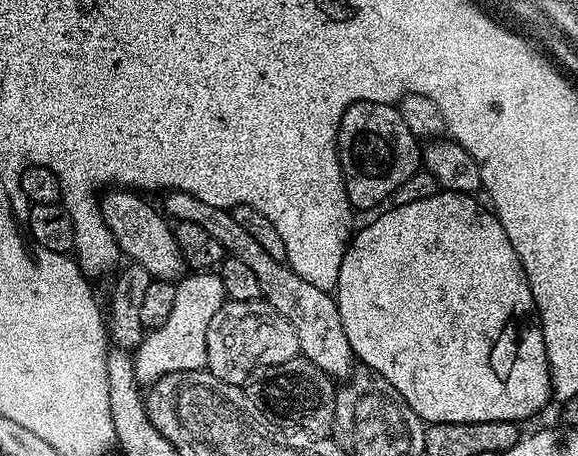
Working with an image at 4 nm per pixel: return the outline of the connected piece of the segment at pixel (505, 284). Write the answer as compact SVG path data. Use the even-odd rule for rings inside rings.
M441 189L440 193L434 196L426 196L414 200L410 204L402 204L401 206L392 206L388 208L385 214L380 214L365 230L357 229L354 237L348 243L348 251L344 254L342 260L342 268L338 272L338 280L336 281L336 289L334 297L338 304L338 316L342 316L342 328L346 328L346 340L350 340L350 348L353 355L357 359L360 358L365 367L374 372L378 372L386 380L390 380L390 384L394 384L394 388L398 388L398 392L406 400L406 404L410 404L410 408L414 408L414 412L426 424L433 422L481 422L482 420L502 420L503 422L515 422L524 424L527 418L532 418L544 405L547 404L548 398L553 397L552 377L550 376L550 364L546 356L546 344L542 336L542 328L540 327L540 319L536 312L536 302L532 298L532 289L526 280L526 272L522 268L522 260L518 256L518 252L514 252L514 244L510 244L510 236L506 236L506 228L502 228L500 221L496 219L495 213L487 205L484 206L472 194L460 194L457 191L448 191Z

